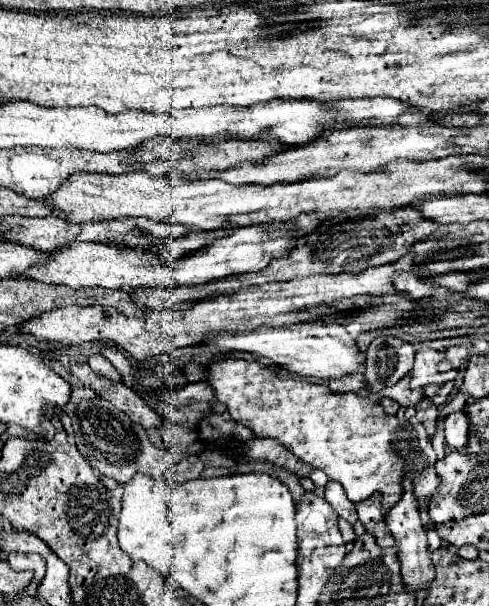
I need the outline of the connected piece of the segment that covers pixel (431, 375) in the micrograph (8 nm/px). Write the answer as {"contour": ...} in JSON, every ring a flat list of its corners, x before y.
{"contour":[[421,349,417,355,415,355,415,367,411,371,411,387,417,389,417,387,425,387,425,385,431,385,431,383,437,383,437,385,443,385,451,379,457,377,457,371,451,369,447,373,441,373,437,369,439,361,443,359,443,353,439,351,433,351,433,349]]}

